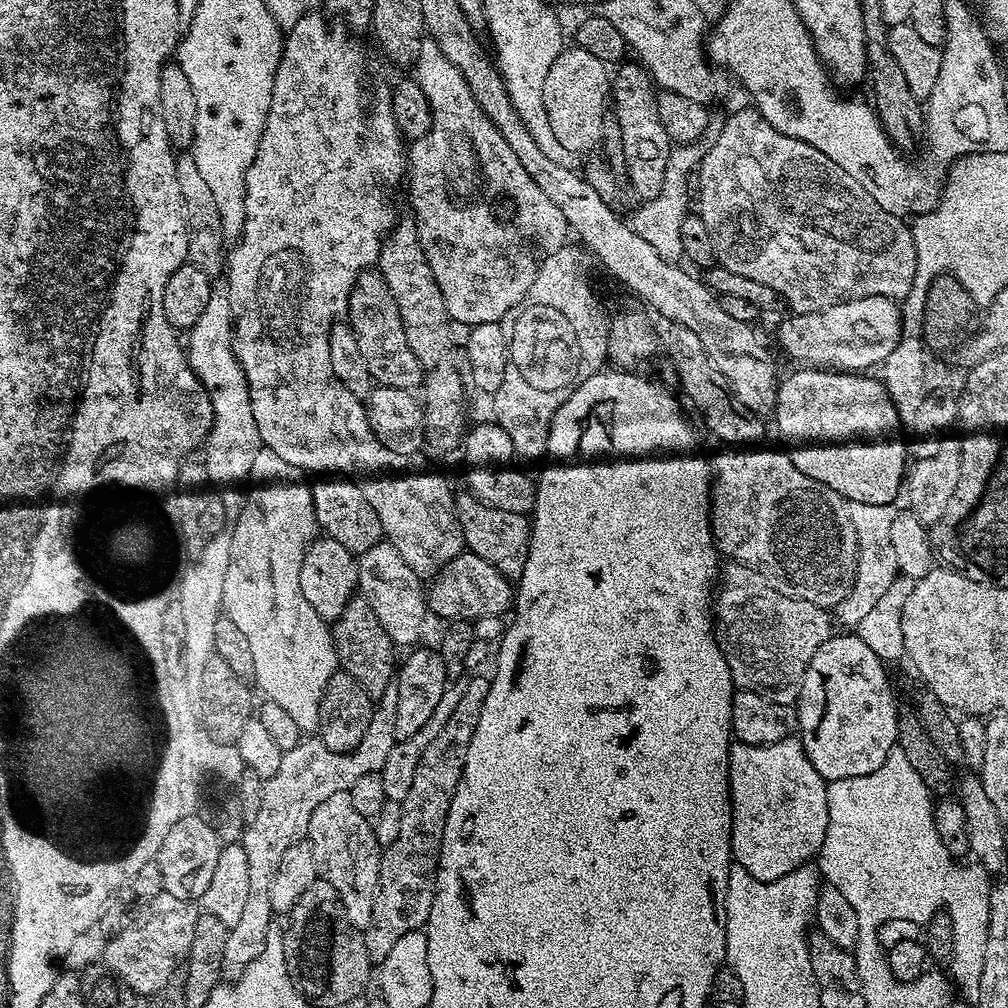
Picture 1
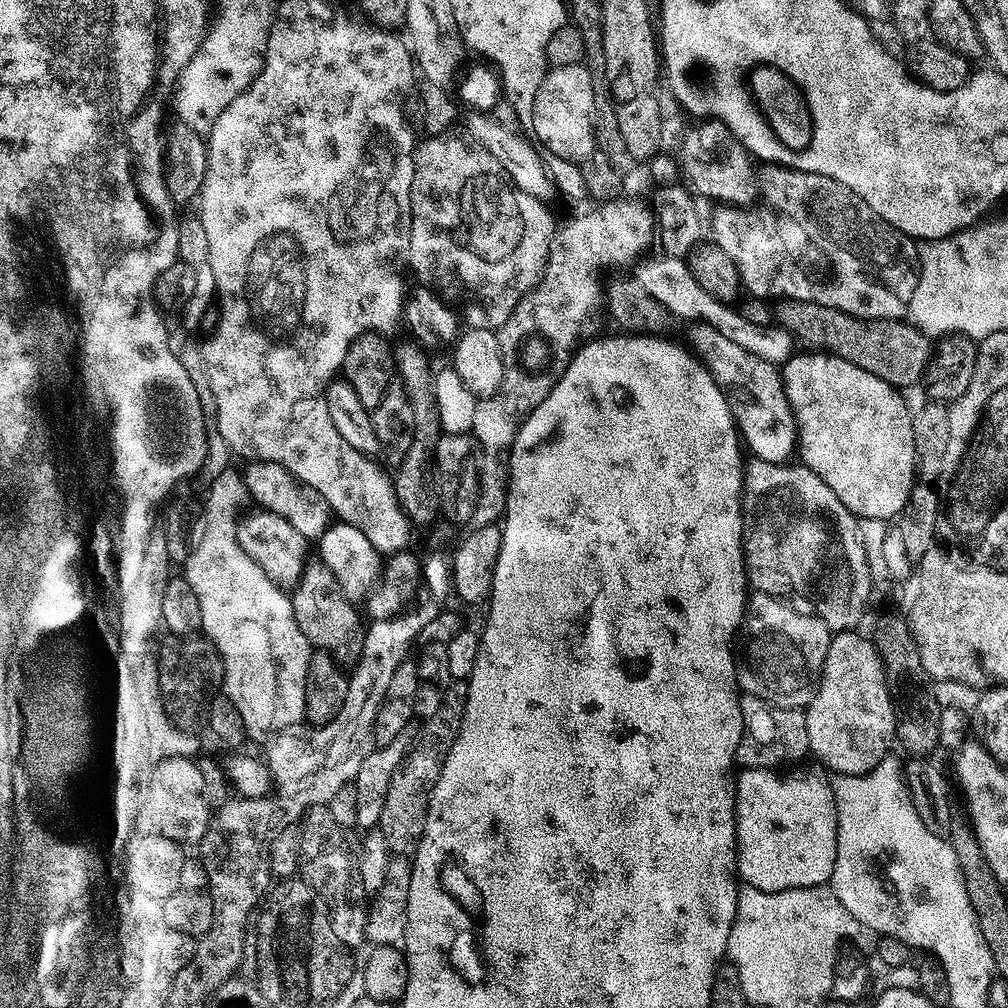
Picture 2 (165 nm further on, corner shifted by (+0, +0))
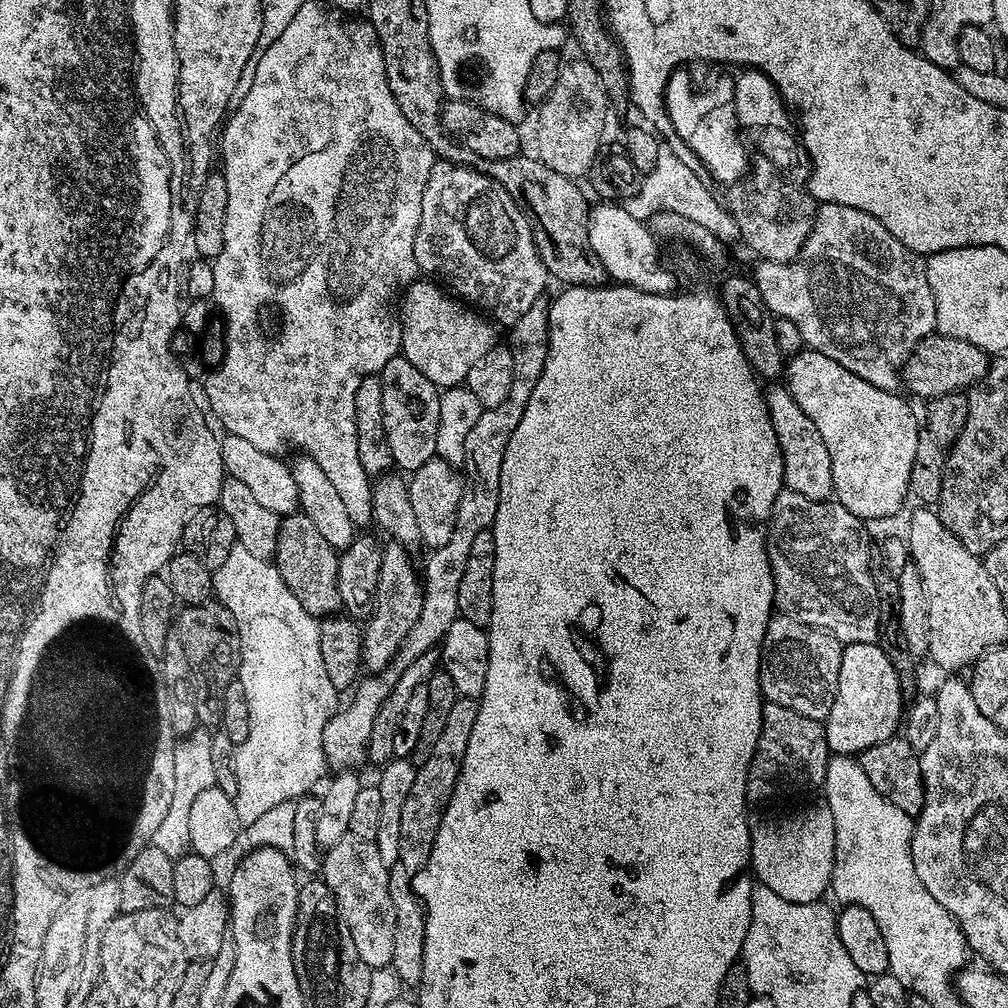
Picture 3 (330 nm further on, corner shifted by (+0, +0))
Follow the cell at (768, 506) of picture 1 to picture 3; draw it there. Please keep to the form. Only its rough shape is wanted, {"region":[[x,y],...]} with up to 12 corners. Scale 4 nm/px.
{"region":[[782,490],[768,519],[775,607],[875,644],[865,521]]}

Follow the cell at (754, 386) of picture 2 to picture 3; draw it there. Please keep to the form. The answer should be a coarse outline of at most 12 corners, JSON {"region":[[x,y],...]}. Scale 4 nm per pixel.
{"region":[[787,387],[764,392],[784,488],[833,495],[830,454]]}

